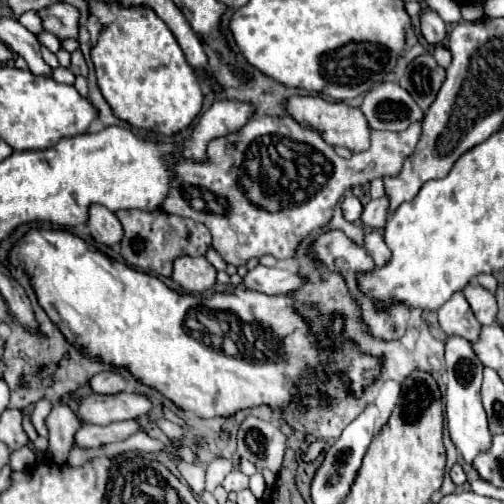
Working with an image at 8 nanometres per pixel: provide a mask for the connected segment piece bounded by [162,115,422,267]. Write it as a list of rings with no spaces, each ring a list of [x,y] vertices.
[[[288,115],[252,117],[240,131],[210,141],[204,163],[194,159],[178,159],[174,163],[170,193],[162,201],[162,209],[166,213],[174,213],[204,223],[212,233],[212,247],[230,265],[246,265],[250,257],[262,255],[288,259],[306,235],[324,227],[330,221],[332,211],[346,189],[370,183],[372,179],[398,175],[402,169],[402,161],[414,151],[414,145],[418,145],[420,135],[422,121],[416,121],[404,131],[374,129],[370,135],[370,149],[352,153],[350,159],[344,159],[334,151],[332,145],[328,145],[320,137],[318,131],[300,127]]]

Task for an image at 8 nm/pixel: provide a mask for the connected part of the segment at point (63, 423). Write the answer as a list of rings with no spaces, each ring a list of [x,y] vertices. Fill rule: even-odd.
[[[54,405],[46,417],[46,427],[50,431],[48,453],[56,463],[64,463],[72,449],[74,433],[80,427],[80,421],[68,405]]]

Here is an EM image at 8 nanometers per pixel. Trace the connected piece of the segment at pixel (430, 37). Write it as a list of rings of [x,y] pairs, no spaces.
[[[424,9],[422,17],[422,35],[428,41],[428,45],[440,45],[446,39],[446,23],[432,11],[432,9]]]

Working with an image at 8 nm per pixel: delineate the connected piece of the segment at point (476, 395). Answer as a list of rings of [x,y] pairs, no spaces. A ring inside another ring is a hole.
[[[448,337],[446,341],[446,367],[448,367],[448,387],[446,387],[446,417],[450,439],[462,453],[466,463],[474,463],[478,453],[486,453],[490,449],[492,433],[488,429],[486,411],[480,399],[480,383],[482,383],[482,363],[474,355],[470,343],[462,337]]]

